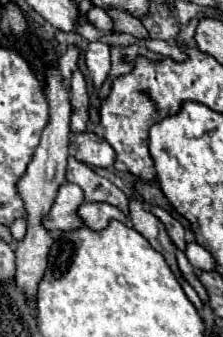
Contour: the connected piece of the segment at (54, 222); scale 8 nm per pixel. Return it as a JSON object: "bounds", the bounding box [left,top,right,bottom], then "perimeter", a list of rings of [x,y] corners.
{"bounds":[42,183,84,231],"perimeter":[[[64,183],[58,189],[58,197],[52,205],[52,209],[44,215],[42,225],[48,231],[70,231],[80,227],[80,219],[76,215],[76,209],[80,207],[80,203],[84,201],[82,189],[74,183]]]}

